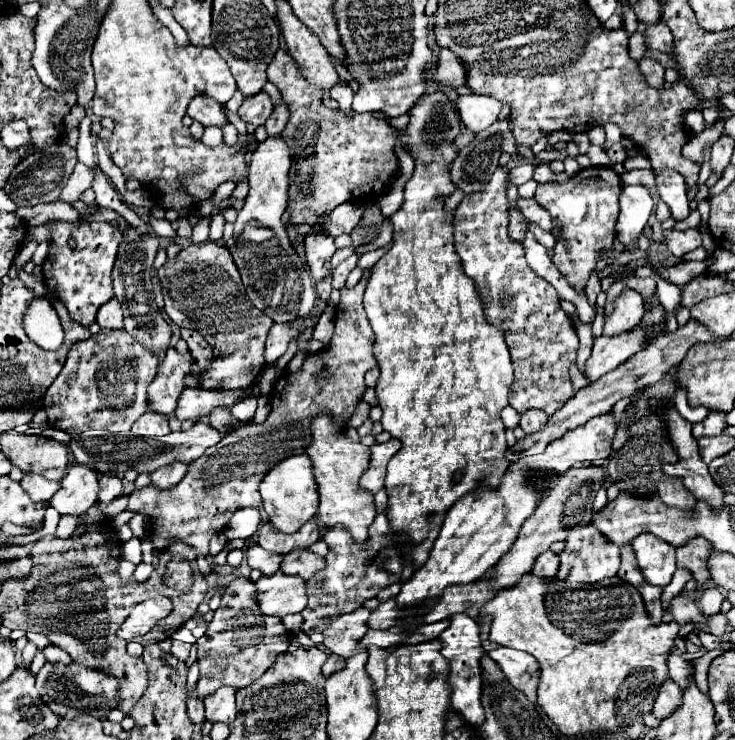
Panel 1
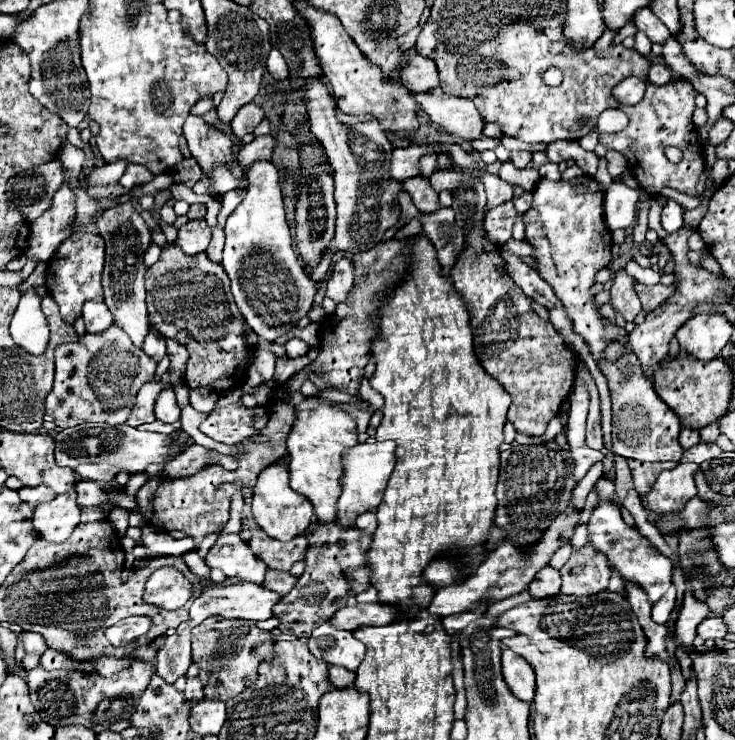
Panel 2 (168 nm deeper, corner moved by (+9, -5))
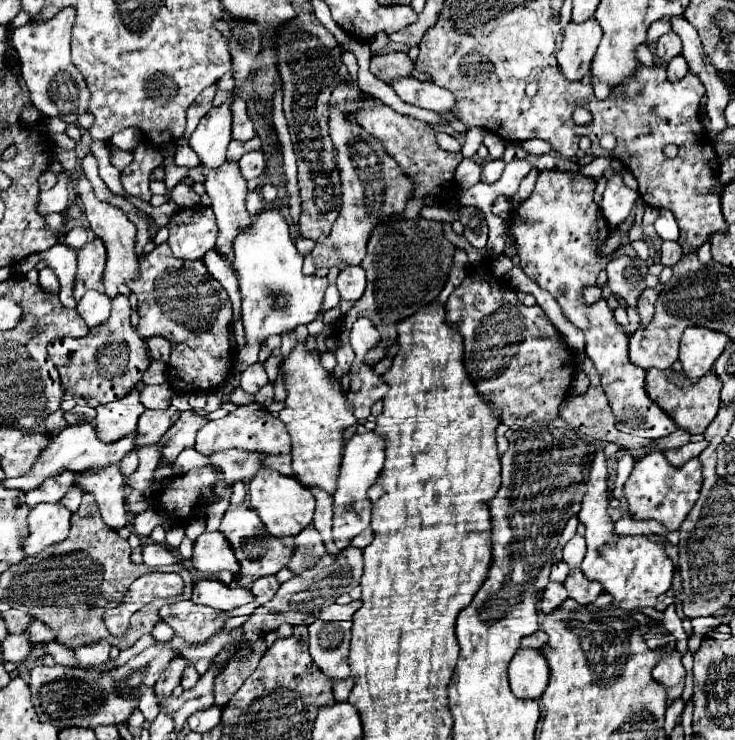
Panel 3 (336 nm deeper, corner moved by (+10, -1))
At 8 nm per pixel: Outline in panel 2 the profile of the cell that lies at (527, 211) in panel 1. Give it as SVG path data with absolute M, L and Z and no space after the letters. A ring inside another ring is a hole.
M504 202L504 206L498 206L496 210L488 210L484 218L484 230L492 238L494 244L504 244L508 238L512 238L512 226L516 222L518 214L512 206L512 202Z

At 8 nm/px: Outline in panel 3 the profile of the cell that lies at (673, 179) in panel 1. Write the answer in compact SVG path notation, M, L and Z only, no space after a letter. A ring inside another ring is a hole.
M667 208L661 210L659 218L655 220L655 230L657 234L663 238L663 240L677 240L679 238L679 226L677 226L677 220L675 220L675 214Z

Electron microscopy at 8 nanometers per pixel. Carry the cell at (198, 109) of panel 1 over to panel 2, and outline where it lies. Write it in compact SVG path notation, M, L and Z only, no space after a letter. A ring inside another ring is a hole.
M188 116L184 124L184 138L204 176L212 176L214 166L226 166L236 160L232 156L232 140L224 132L208 126L200 116Z

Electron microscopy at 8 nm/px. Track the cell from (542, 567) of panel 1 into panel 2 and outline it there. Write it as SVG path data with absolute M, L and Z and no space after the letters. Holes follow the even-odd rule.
M544 566L544 568L536 574L534 582L530 584L530 594L532 594L532 598L536 598L536 600L552 598L552 596L560 594L560 584L562 584L562 582L560 582L558 570L554 570L552 566Z

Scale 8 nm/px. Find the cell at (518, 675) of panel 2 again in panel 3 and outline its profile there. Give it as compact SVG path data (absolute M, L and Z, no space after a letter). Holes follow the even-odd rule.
M519 648L509 662L509 684L517 698L537 700L549 682L549 666L533 648Z

